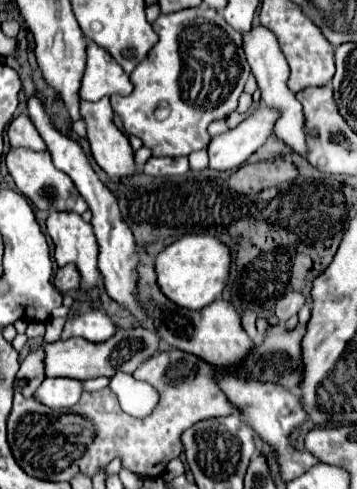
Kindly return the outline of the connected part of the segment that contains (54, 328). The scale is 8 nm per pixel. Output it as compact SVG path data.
M54 317L46 323L46 335L44 335L44 341L46 343L56 343L60 339L60 333L62 333L62 327L64 327L64 321L62 317Z

